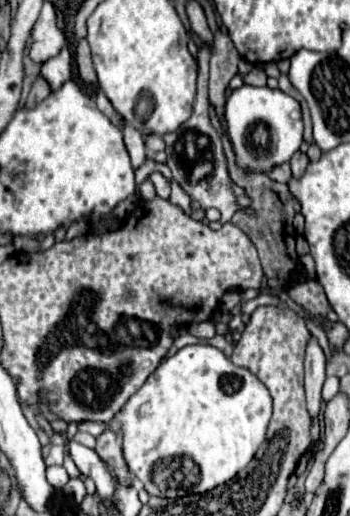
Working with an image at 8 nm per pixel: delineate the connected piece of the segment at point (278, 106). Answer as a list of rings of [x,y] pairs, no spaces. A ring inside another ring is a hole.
[[[243,85],[231,91],[227,97],[225,119],[229,125],[229,135],[233,141],[233,151],[237,163],[249,171],[263,171],[287,163],[303,141],[303,119],[301,105],[287,93],[269,87]]]

